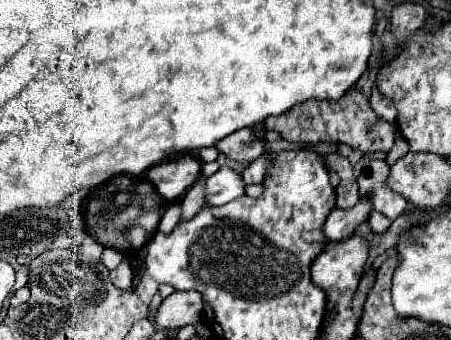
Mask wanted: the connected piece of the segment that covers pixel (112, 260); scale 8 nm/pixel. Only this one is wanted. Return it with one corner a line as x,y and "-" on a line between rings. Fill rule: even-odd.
105,248
103,254
101,254
101,262
103,262
109,270
113,270
113,268
121,262
121,258
123,258
123,252
117,252
117,250
111,250
111,248

